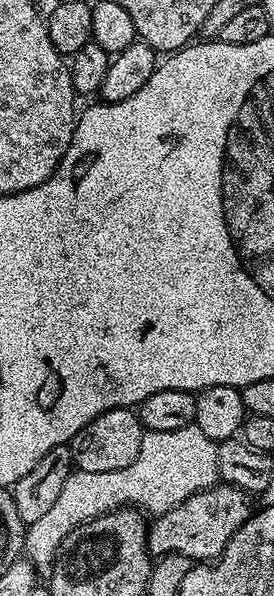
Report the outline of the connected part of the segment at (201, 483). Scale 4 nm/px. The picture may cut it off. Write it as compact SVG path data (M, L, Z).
M191 425L184 429L146 431L140 441L136 461L132 461L132 465L124 465L124 469L112 469L112 473L71 470L68 481L64 481L64 489L60 489L60 497L56 497L48 513L28 524L25 558L39 572L49 572L64 537L68 537L72 529L117 507L131 506L150 517L163 515L168 509L180 505L180 501L219 482L217 452L218 443L204 437L202 430Z

